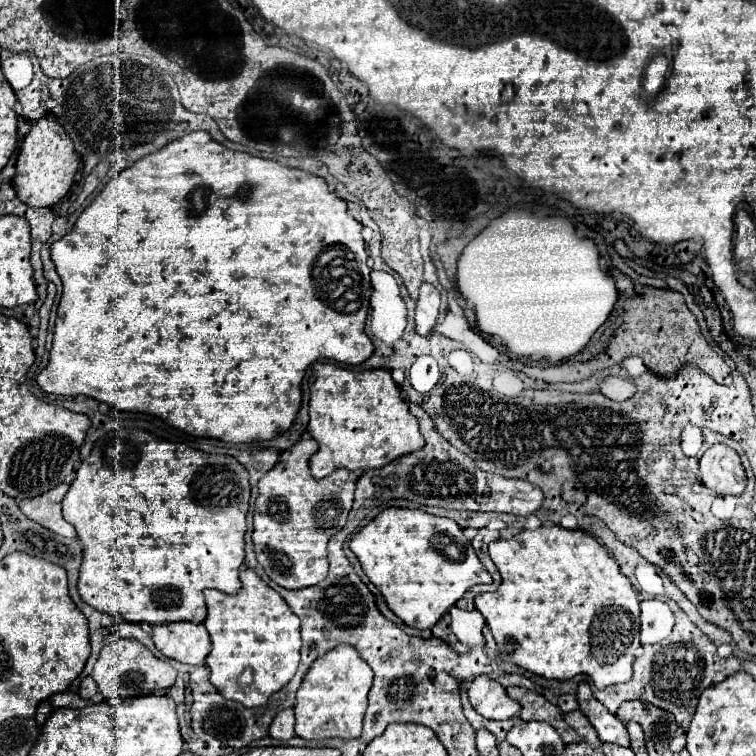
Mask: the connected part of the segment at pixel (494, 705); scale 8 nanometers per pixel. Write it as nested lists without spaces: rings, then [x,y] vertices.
[[[479,676],[471,682],[469,700],[473,710],[489,720],[507,720],[521,710],[521,704],[509,698],[505,688],[489,676]]]

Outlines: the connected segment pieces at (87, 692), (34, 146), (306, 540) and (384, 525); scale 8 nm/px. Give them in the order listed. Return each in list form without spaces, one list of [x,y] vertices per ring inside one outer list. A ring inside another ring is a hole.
[[[87,676],[87,678],[81,682],[81,686],[79,686],[79,696],[81,696],[83,700],[91,700],[95,694],[97,694],[97,686],[95,686],[95,682],[91,680],[91,676]]]
[[[45,116],[31,126],[29,134],[25,136],[21,144],[21,154],[15,166],[17,172],[13,178],[13,188],[17,196],[21,198],[21,202],[33,208],[37,206],[51,208],[71,190],[79,164],[81,164],[79,154],[75,152],[73,142],[69,140],[67,132],[61,128],[61,124],[55,118]]]
[[[301,438],[281,460],[279,464],[269,470],[259,480],[259,498],[255,508],[255,520],[253,520],[253,544],[257,552],[257,560],[263,566],[265,574],[277,582],[281,588],[287,590],[301,590],[307,586],[315,586],[321,580],[325,580],[329,572],[329,560],[327,560],[327,542],[333,534],[337,534],[351,512],[353,506],[353,492],[355,482],[351,478],[351,472],[347,470],[335,470],[323,480],[315,480],[311,476],[309,468],[309,456],[315,452],[317,442],[313,438]]]
[[[387,508],[371,524],[367,524],[349,542],[351,550],[357,554],[365,574],[375,584],[375,588],[385,598],[389,610],[411,628],[431,628],[439,618],[455,606],[455,602],[475,584],[491,584],[491,574],[479,562],[471,542],[463,536],[463,530],[449,518],[431,516],[423,510],[407,508]]]

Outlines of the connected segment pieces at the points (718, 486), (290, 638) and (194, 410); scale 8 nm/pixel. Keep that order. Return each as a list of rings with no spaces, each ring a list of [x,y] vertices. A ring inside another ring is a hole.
[[[715,444],[699,460],[699,478],[715,494],[743,494],[747,476],[737,452],[725,444]]]
[[[241,570],[239,576],[243,586],[233,596],[219,590],[205,590],[205,628],[213,642],[213,650],[207,656],[207,666],[211,670],[211,684],[221,696],[251,708],[267,704],[267,700],[293,678],[299,666],[301,620],[253,570]],[[245,668],[253,670],[253,682],[241,688],[237,680]]]
[[[191,132],[173,140],[111,180],[91,206],[83,210],[73,230],[51,244],[51,260],[63,280],[63,296],[57,310],[51,358],[47,368],[39,374],[37,384],[49,394],[89,396],[118,411],[157,416],[169,426],[197,438],[217,438],[235,444],[271,440],[287,432],[297,418],[303,400],[301,382],[313,362],[335,360],[359,366],[371,358],[375,350],[371,338],[365,334],[371,270],[367,266],[367,248],[361,238],[361,228],[363,226],[347,214],[347,202],[339,200],[319,176],[247,152],[233,152],[211,140],[207,132]]]

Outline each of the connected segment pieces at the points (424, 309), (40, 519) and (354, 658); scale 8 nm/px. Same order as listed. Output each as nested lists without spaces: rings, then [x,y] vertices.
[[[423,282],[415,306],[415,328],[421,336],[427,336],[433,330],[439,316],[439,300],[439,290],[433,284]]]
[[[63,482],[57,488],[53,488],[51,492],[45,492],[37,498],[19,500],[19,508],[29,520],[45,526],[47,530],[51,530],[59,536],[65,536],[65,538],[75,538],[77,536],[75,528],[61,514],[61,502],[63,502],[67,490],[69,490],[69,484]]]
[[[341,644],[329,654],[317,658],[307,676],[303,678],[301,688],[297,690],[295,702],[295,734],[305,740],[323,740],[323,738],[359,738],[363,716],[367,710],[367,692],[373,682],[373,670],[353,646]]]

